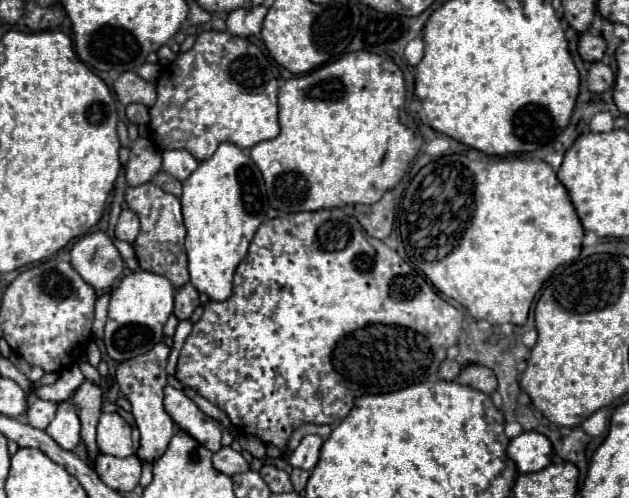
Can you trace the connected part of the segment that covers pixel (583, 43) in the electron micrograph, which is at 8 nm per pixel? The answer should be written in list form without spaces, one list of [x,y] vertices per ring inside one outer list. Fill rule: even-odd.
[[[583,33],[579,39],[579,55],[583,57],[583,61],[589,63],[597,63],[603,59],[605,53],[605,39],[599,35],[591,35],[591,33]]]

